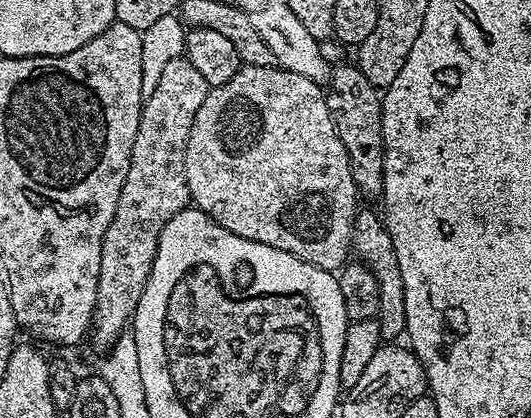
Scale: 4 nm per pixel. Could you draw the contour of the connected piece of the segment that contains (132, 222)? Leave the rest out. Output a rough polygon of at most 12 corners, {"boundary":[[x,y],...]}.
{"boundary":[[183,55],[145,94],[100,251],[92,337],[134,320],[164,223],[191,204],[211,88]]}

